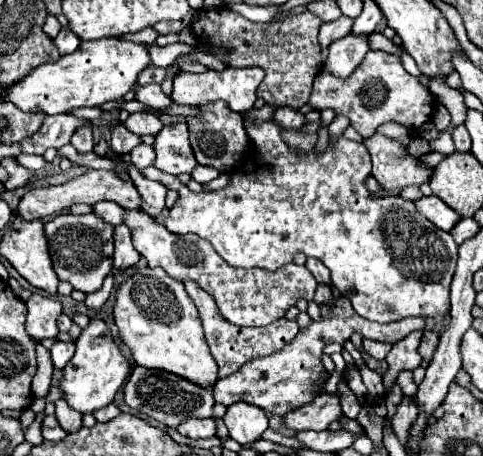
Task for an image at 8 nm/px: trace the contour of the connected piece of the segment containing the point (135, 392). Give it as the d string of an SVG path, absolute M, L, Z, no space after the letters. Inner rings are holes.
M135 367L129 381L123 387L125 393L125 403L139 413L145 413L149 419L167 425L167 427L177 427L181 421L193 417L211 417L217 423L217 429L223 429L227 433L227 427L223 425L223 419L213 417L213 391L211 389L201 389L199 385L193 385L173 373L165 373L159 369L145 369L145 367Z

